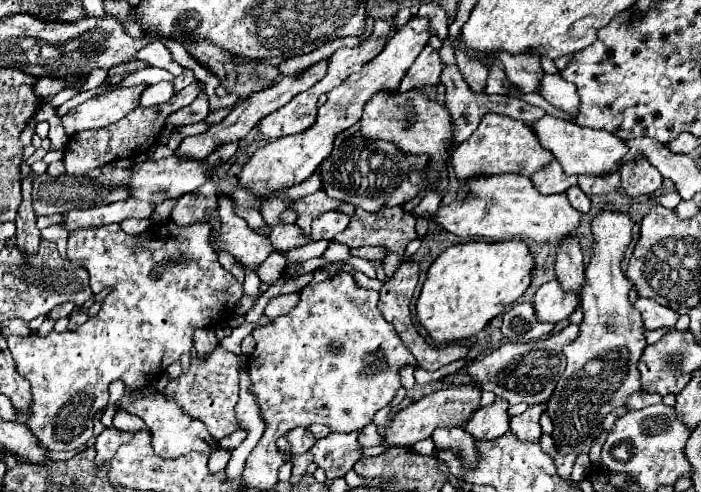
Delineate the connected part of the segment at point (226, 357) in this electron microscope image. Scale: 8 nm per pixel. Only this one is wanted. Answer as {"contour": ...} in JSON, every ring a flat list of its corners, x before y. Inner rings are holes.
{"contour":[[218,347,208,359,192,359,190,371,172,379,166,389,164,389,164,399,176,401,182,411,186,415,190,415,192,419,202,421,212,437,226,437,234,431,240,429,238,421,236,421,236,403,238,403,239,395,239,373,242,363,244,363,244,355,238,357,234,353,224,351,222,347],[176,397,190,397,190,399,176,399],[202,397,202,399,198,399]]}

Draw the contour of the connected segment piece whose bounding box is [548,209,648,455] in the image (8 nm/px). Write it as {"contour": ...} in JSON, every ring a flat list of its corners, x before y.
{"contour":[[604,209,592,221,592,233,596,245,586,267,586,287,580,293,580,307,584,311,580,335,574,343,564,347,568,365,548,401,548,415,554,423,552,439,562,455,588,453,602,433,600,423,604,417,612,409,626,405,628,397,640,391,640,373,636,365,642,349,648,345,642,317,628,301,632,283,624,277,620,267,624,249,630,243,632,221,626,213]]}

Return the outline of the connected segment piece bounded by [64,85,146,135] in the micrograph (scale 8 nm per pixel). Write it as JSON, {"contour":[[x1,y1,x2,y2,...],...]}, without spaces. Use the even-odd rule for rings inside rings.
{"contour":[[146,85,114,89,106,95,94,97,82,105,76,105,64,115,64,129,68,135,76,135,88,129,102,129,110,123,120,121,132,107,138,105,140,93]]}

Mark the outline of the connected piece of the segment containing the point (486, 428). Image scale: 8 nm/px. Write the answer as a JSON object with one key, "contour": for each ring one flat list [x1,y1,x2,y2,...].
{"contour":[[496,399,492,403,492,407,480,407,472,419,464,425,464,429,480,441,492,441,502,437,508,431,508,403,504,403,504,399]]}

